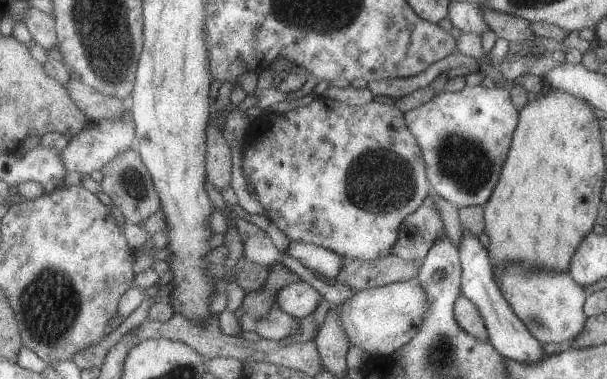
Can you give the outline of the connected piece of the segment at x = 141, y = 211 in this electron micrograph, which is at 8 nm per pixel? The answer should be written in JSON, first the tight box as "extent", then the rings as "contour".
{"extent":[102,150,162,227],"contour":[[[131,150],[121,153],[114,161],[106,164],[102,170],[102,191],[113,200],[114,204],[122,211],[126,222],[142,227],[142,224],[162,208],[162,200],[157,192],[152,174],[143,162],[140,152]]]}

